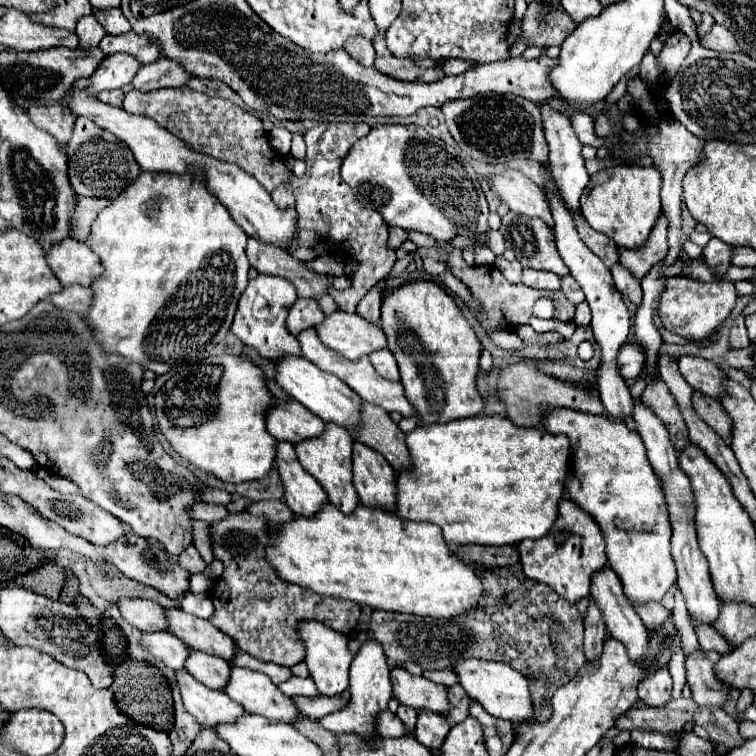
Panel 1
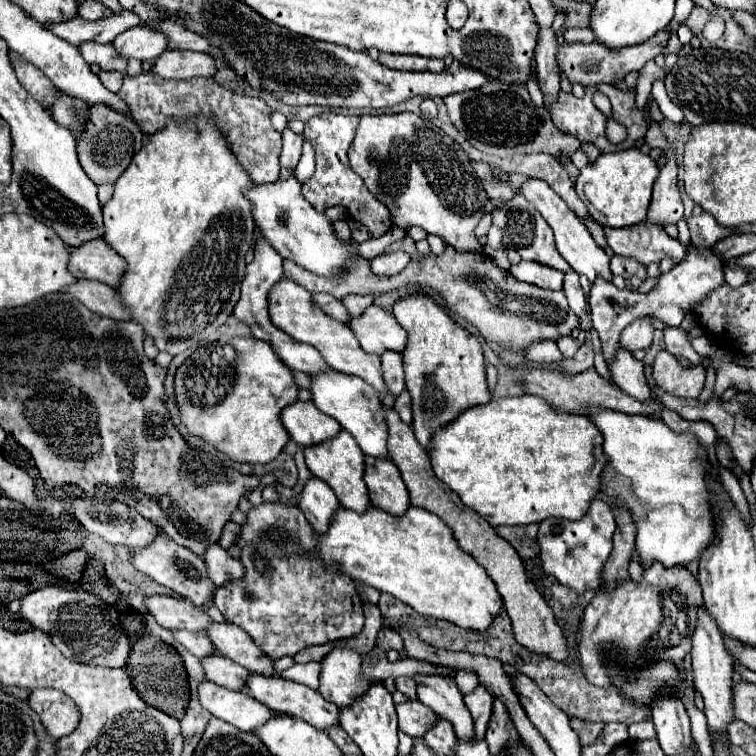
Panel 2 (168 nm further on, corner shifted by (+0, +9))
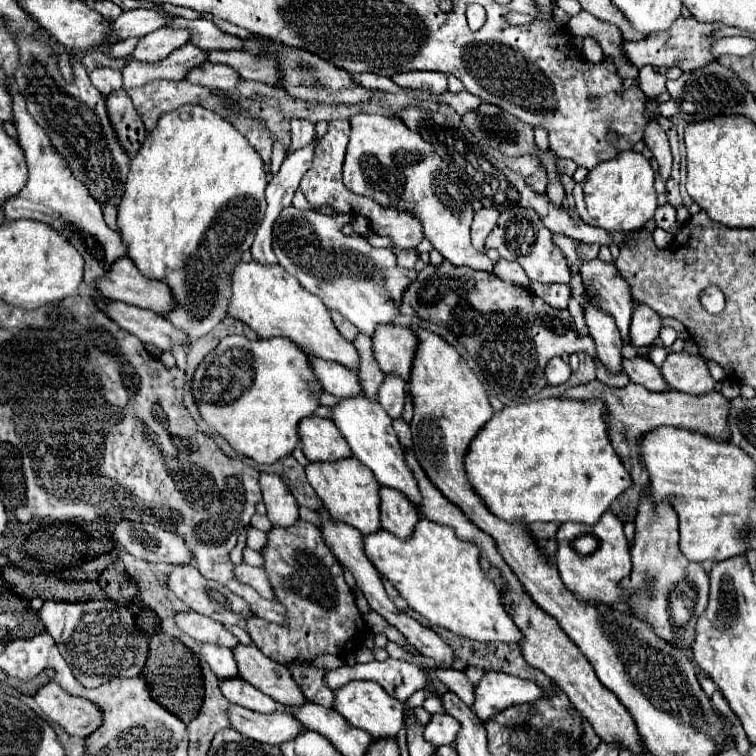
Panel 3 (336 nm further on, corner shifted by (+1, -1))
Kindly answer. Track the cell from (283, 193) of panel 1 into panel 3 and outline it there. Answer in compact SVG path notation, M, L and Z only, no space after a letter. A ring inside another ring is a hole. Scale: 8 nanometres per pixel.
M292 120L292 128L290 128L290 148L288 154L292 154L294 150L300 150L304 146L308 146L314 138L314 124L306 122L306 120Z

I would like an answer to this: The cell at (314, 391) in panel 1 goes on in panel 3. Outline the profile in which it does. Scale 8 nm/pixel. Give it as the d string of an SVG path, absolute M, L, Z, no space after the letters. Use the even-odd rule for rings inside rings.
M364 392L350 396L350 398L342 398L336 406L330 408L332 416L330 420L338 426L338 430L342 432L342 436L346 438L352 454L364 464L368 466L376 480L382 486L400 490L402 494L408 496L408 500L412 504L420 502L420 492L416 486L416 480L410 472L410 468L404 462L404 454L402 454L402 446L398 442L398 436L392 430L392 418L386 414L386 410L372 398L368 398Z

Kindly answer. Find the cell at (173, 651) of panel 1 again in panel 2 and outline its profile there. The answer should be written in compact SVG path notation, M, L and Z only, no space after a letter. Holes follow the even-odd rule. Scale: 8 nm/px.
M177 630L175 632L175 638L185 644L185 648L197 656L197 658L205 658L209 654L215 654L215 646L211 646L211 640L207 634L203 632L187 632L187 630Z

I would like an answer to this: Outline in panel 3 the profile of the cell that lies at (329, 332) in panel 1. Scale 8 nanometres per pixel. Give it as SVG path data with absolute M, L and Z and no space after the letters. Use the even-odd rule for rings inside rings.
M394 324L378 326L372 336L372 350L382 372L396 372L408 380L416 352L416 336L410 328Z

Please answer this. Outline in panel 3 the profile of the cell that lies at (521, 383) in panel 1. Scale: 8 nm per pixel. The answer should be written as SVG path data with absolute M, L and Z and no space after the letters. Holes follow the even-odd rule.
M594 380L594 382L582 384L582 386L574 386L574 388L564 390L564 394L560 398L582 400L582 402L602 400L608 438L610 438L616 454L620 456L622 464L626 466L626 470L630 472L630 478L632 478L632 486L628 490L624 490L610 506L610 512L614 512L618 516L618 520L622 520L622 522L634 522L636 520L638 506L642 500L642 490L648 486L646 470L642 470L642 464L638 462L638 452L636 452L636 442L644 432L654 430L658 426L666 426L666 424L680 424L680 428L700 432L700 434L714 438L714 440L728 440L728 436L730 436L728 434L730 430L726 426L728 400L720 392L710 392L704 396L690 396L690 394L682 394L676 390L650 392L638 384L628 384L624 388L612 388L612 386L606 386L598 380Z

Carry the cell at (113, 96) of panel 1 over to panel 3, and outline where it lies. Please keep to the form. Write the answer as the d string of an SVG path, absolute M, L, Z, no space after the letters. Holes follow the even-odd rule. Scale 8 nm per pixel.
M96 68L96 70L92 70L90 80L104 96L108 96L110 92L122 88L122 74L118 74L118 70L112 70L112 68Z

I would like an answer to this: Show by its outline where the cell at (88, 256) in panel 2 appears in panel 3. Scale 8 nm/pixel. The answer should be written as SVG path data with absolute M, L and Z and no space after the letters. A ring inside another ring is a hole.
M126 256L118 258L118 262L96 280L96 290L108 300L148 308L158 314L172 308L170 288L164 282L144 278Z

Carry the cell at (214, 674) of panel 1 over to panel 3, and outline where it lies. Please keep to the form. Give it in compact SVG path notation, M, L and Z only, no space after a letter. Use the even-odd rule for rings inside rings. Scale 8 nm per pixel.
M238 676L220 680L220 692L232 704L238 704L238 706L244 706L244 708L250 708L256 712L274 712L278 708L270 696L262 694L258 688L254 688L252 684L248 684L246 680L242 680Z

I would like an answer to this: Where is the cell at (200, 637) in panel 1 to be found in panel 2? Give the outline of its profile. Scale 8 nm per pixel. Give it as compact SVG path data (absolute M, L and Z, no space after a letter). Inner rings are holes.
M211 624L207 630L207 636L215 644L217 652L243 668L247 668L251 674L261 674L261 676L279 676L275 672L273 660L259 650L259 646L251 640L251 636L239 628L237 624Z

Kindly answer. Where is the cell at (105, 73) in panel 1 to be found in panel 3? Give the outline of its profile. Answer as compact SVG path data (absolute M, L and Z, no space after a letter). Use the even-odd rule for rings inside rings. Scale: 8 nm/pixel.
M160 28L146 36L142 36L132 52L132 58L138 62L158 62L172 54L178 46L184 46L188 42L190 34L186 30L176 28Z

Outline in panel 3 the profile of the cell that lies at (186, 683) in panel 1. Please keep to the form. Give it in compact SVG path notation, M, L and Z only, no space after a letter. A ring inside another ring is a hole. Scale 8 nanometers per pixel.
M232 704L228 708L228 720L230 726L242 736L272 746L296 738L304 730L302 726L298 726L296 718L290 718L290 714L284 714L282 710L276 710L272 714L260 714Z

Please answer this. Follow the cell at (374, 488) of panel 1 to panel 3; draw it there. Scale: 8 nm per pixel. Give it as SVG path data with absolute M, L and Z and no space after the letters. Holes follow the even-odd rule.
M380 486L380 522L384 530L406 540L418 518L418 510L414 510L414 504L402 492Z

